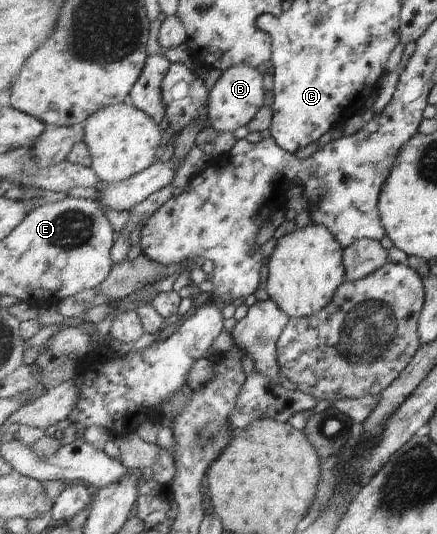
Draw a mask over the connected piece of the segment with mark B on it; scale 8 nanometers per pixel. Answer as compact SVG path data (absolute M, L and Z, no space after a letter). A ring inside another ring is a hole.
M247 64L234 65L217 80L208 97L209 126L219 133L231 133L248 125L265 105L265 89L263 89L263 74Z

